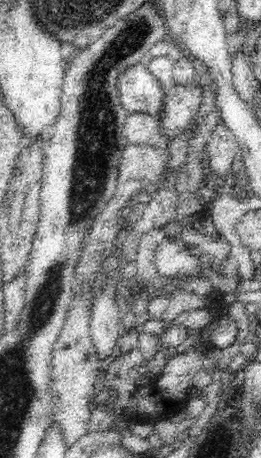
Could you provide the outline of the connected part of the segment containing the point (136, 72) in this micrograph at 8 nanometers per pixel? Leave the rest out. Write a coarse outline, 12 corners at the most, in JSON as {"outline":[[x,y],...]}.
{"outline":[[145,62],[121,72],[116,87],[129,113],[160,120],[165,90]]}

